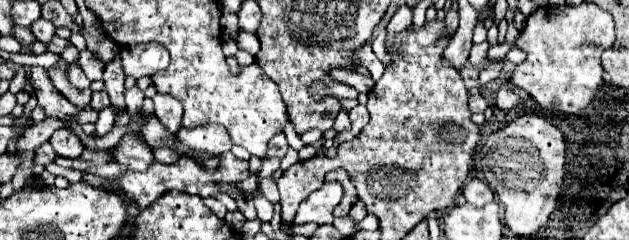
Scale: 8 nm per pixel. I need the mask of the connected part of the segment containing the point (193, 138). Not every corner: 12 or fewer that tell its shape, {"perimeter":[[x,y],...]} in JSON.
{"perimeter":[[221,124],[181,128],[177,138],[213,154],[229,152],[229,132]]}

